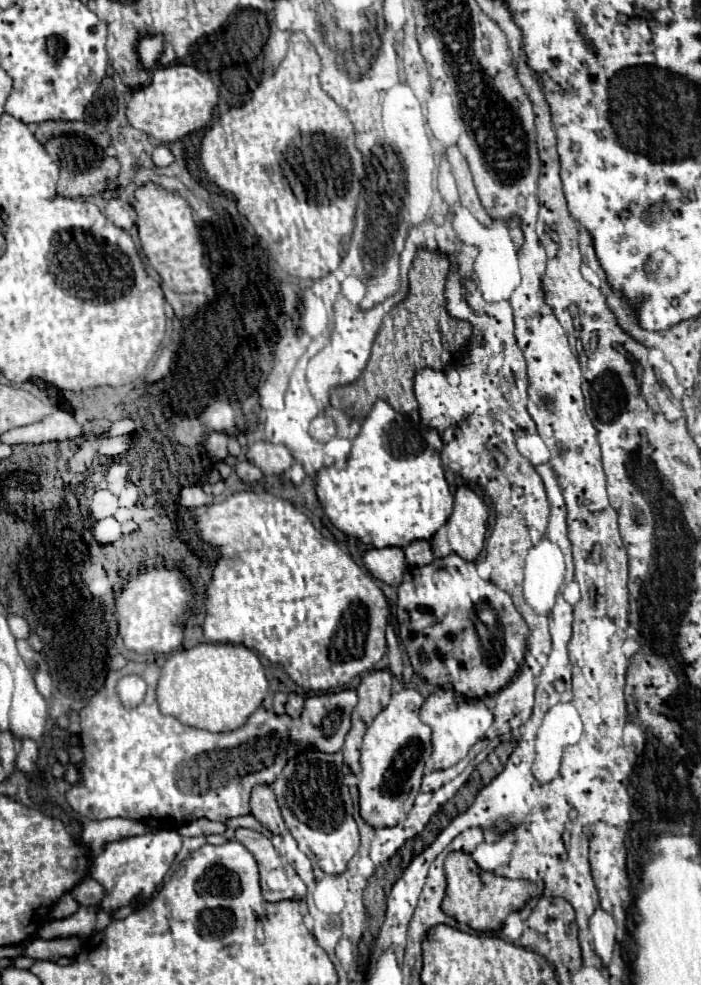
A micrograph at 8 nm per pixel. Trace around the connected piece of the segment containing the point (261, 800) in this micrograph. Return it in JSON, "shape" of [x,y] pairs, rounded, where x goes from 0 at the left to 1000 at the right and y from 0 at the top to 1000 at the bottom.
{"shape":[[[367,797],[358,803],[358,827],[387,846],[401,846],[407,842],[392,805],[384,797]]]}

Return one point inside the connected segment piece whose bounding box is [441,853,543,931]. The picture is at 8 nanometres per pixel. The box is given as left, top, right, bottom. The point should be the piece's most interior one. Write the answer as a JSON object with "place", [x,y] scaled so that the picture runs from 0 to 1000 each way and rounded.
{"place":[689,915]}

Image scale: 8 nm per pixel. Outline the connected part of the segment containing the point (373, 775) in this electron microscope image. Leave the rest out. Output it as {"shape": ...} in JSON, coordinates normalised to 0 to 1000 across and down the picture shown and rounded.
{"shape":[[[592,699],[558,706],[555,716],[526,736],[515,758],[512,823],[529,840],[561,840],[578,834],[601,799],[606,773],[618,764],[615,738],[598,730],[603,708]]]}

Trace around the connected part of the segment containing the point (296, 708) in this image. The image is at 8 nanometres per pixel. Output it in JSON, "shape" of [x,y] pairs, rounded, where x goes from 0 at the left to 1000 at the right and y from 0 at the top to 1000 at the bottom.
{"shape":[[[412,704],[409,716],[407,716],[409,726],[412,726],[412,728],[427,728],[429,722],[432,722],[432,714],[435,714],[435,710],[432,710],[427,704]]]}

